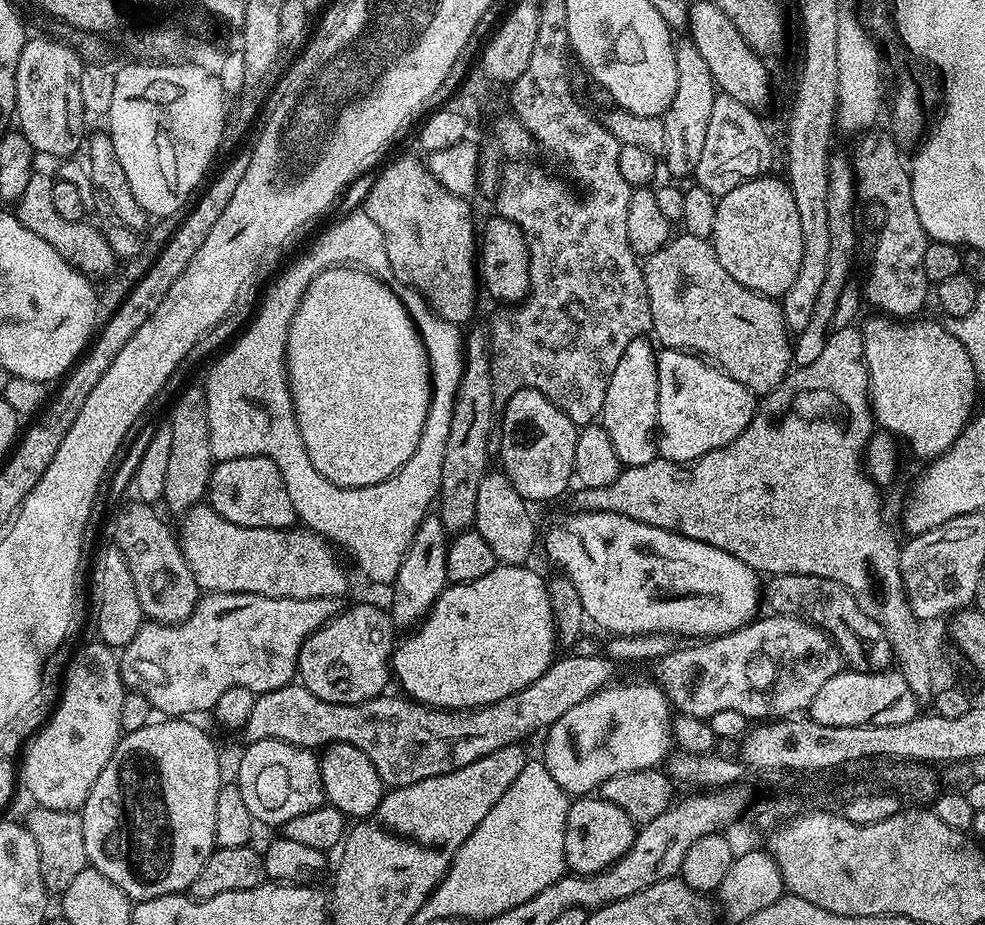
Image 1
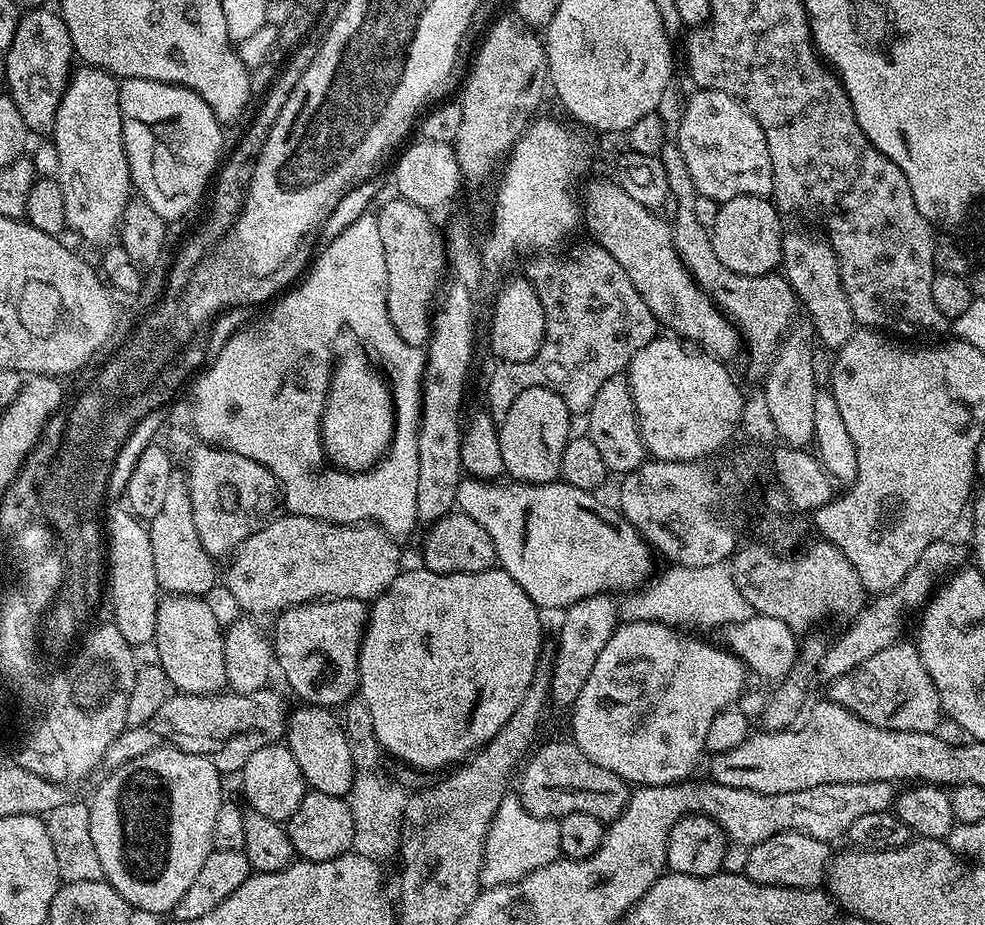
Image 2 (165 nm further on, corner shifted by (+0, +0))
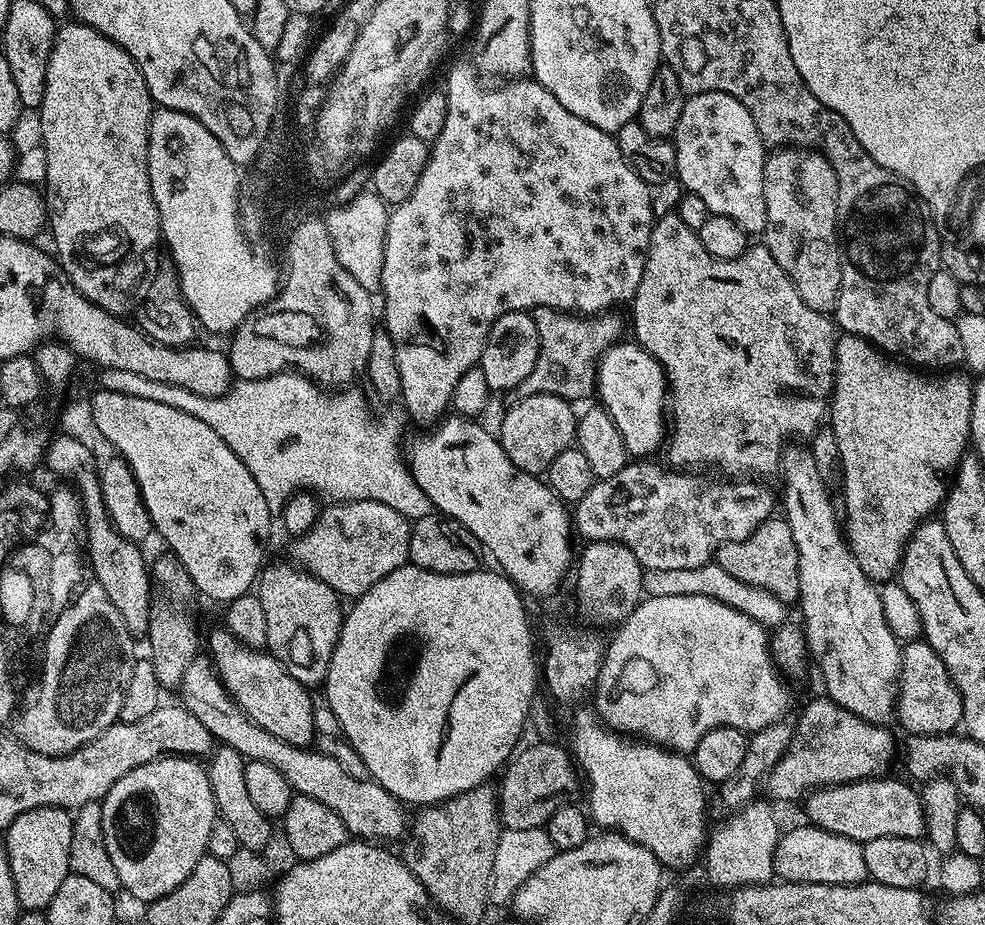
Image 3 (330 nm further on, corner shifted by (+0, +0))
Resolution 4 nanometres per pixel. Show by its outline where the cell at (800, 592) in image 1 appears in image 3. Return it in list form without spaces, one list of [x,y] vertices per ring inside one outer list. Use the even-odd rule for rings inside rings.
[[[769,518],[756,527],[754,534],[742,542],[726,542],[716,551],[714,563],[722,566],[738,582],[746,582],[750,586],[758,586],[762,590],[770,590],[774,598],[786,605],[797,603],[800,595],[798,582],[798,558],[794,534],[790,534],[787,519]]]

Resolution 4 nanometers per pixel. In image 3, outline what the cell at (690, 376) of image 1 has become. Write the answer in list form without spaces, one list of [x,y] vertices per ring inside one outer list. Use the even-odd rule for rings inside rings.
[[[621,342],[606,349],[603,358],[596,366],[595,395],[600,395],[599,403],[610,414],[614,426],[618,426],[618,434],[622,434],[622,442],[626,446],[629,457],[648,458],[656,447],[666,440],[666,401],[669,399],[668,382],[664,378],[664,367],[645,348],[635,342]]]

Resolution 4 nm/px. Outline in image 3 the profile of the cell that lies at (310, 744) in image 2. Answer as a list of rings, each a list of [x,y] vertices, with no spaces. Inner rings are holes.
[[[224,626],[209,634],[208,648],[210,659],[216,665],[216,673],[220,675],[232,701],[250,719],[258,722],[262,730],[299,748],[309,747],[313,743],[312,735],[317,735],[318,729],[317,713],[312,710],[312,696],[308,693],[311,691],[305,685],[299,684],[271,652],[247,648]]]

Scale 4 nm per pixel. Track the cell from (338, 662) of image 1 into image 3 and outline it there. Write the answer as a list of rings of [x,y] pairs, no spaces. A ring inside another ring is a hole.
[[[269,563],[263,569],[254,588],[254,595],[262,602],[262,611],[266,614],[266,638],[268,639],[266,648],[299,684],[320,686],[323,685],[326,674],[330,670],[330,658],[340,637],[346,612],[343,607],[340,609],[342,598],[330,586],[326,586],[326,582],[314,578],[295,563],[287,563]]]

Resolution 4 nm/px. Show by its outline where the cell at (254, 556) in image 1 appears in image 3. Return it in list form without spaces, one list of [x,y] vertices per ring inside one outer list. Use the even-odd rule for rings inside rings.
[[[345,500],[332,502],[321,511],[319,518],[306,530],[303,536],[293,539],[291,559],[299,567],[305,569],[314,578],[326,582],[341,598],[355,598],[360,596],[374,582],[378,582],[386,574],[398,570],[409,563],[410,534],[412,524],[398,510],[386,506],[382,502],[373,500]]]

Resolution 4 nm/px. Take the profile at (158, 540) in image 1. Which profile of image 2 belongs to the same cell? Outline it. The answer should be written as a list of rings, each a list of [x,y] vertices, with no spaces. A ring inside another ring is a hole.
[[[168,594],[161,599],[158,606],[155,659],[162,670],[166,670],[166,678],[170,678],[177,693],[211,696],[225,691],[228,682],[224,657],[225,629],[222,624],[220,628],[220,620],[208,602],[202,596]]]

